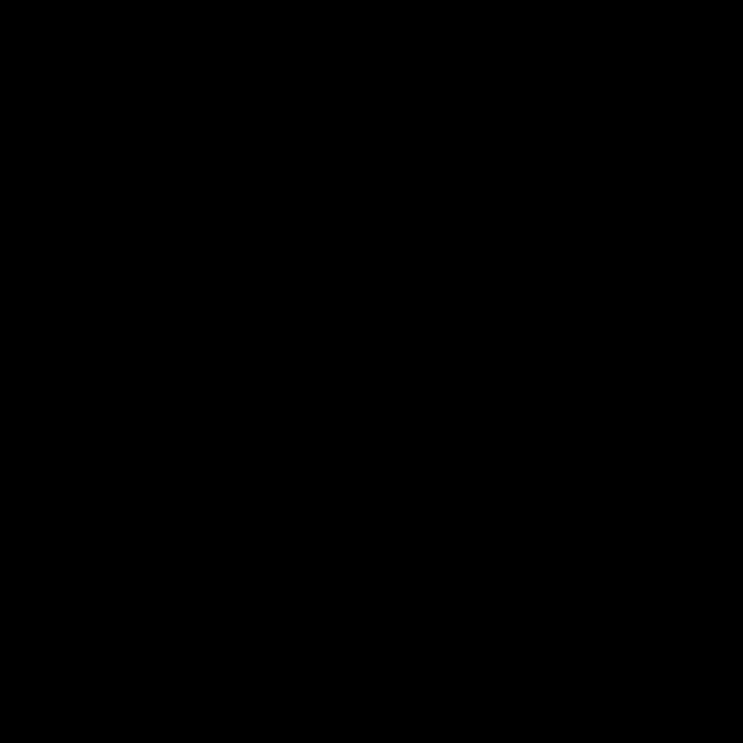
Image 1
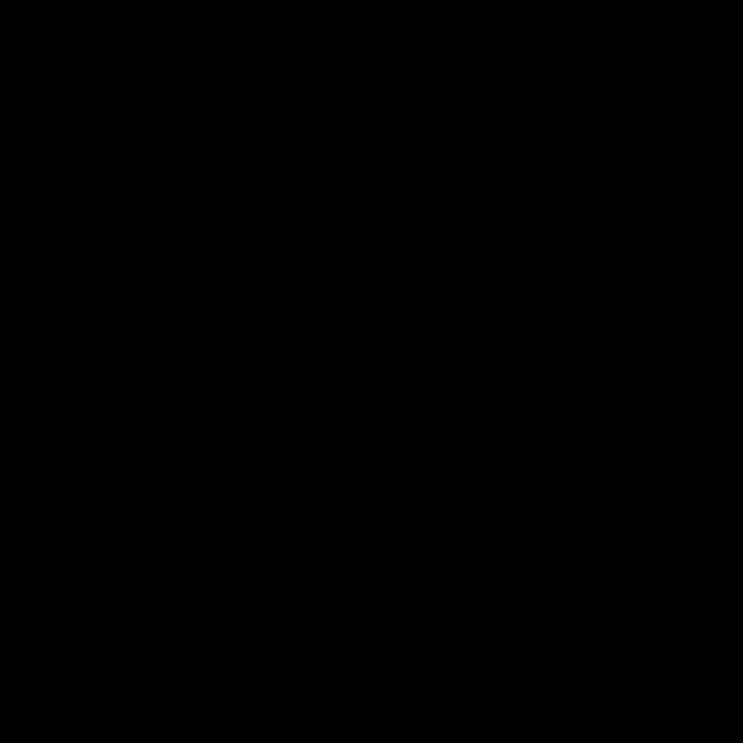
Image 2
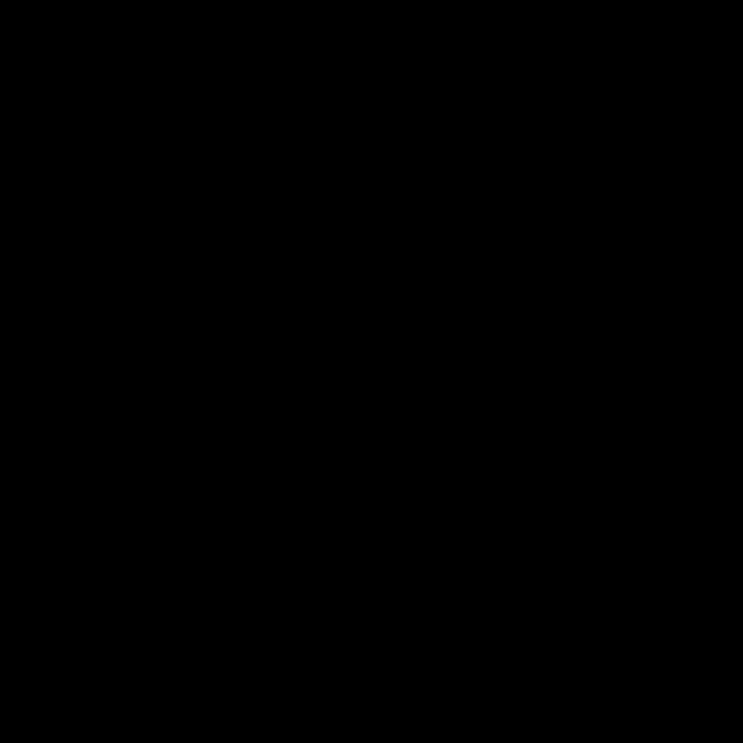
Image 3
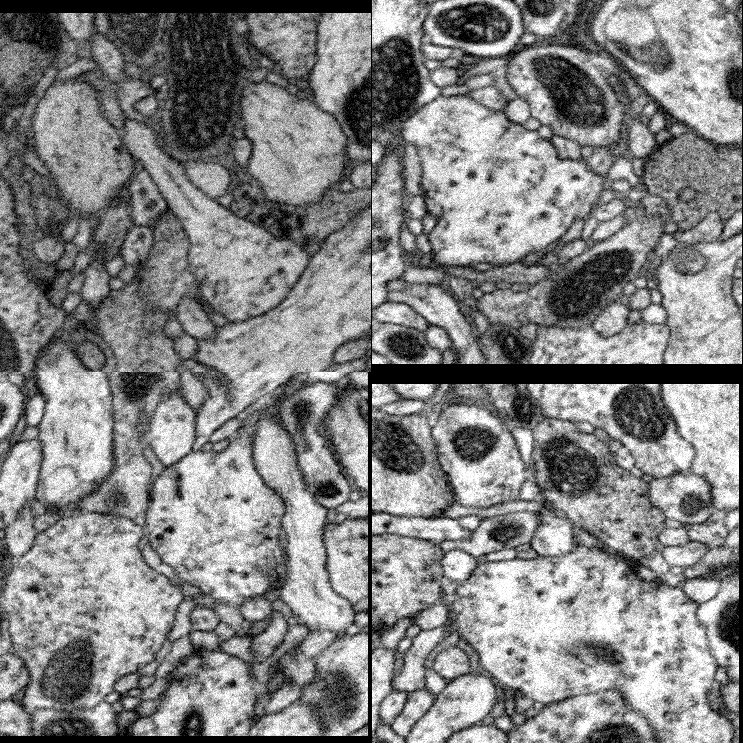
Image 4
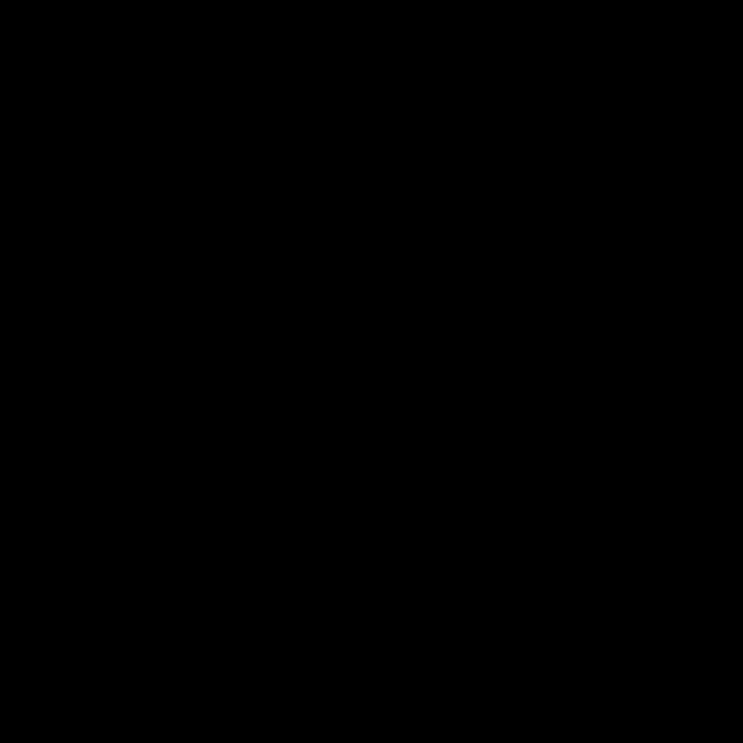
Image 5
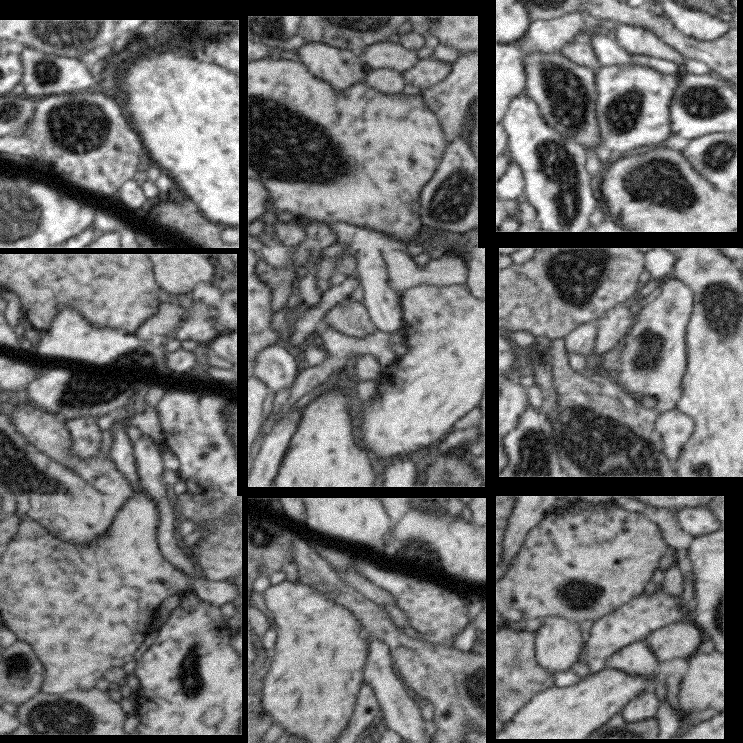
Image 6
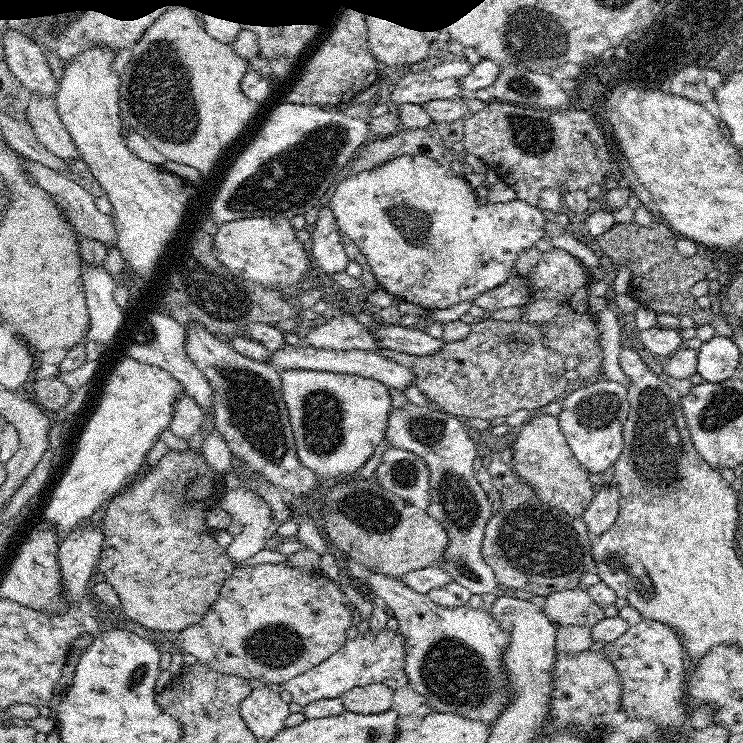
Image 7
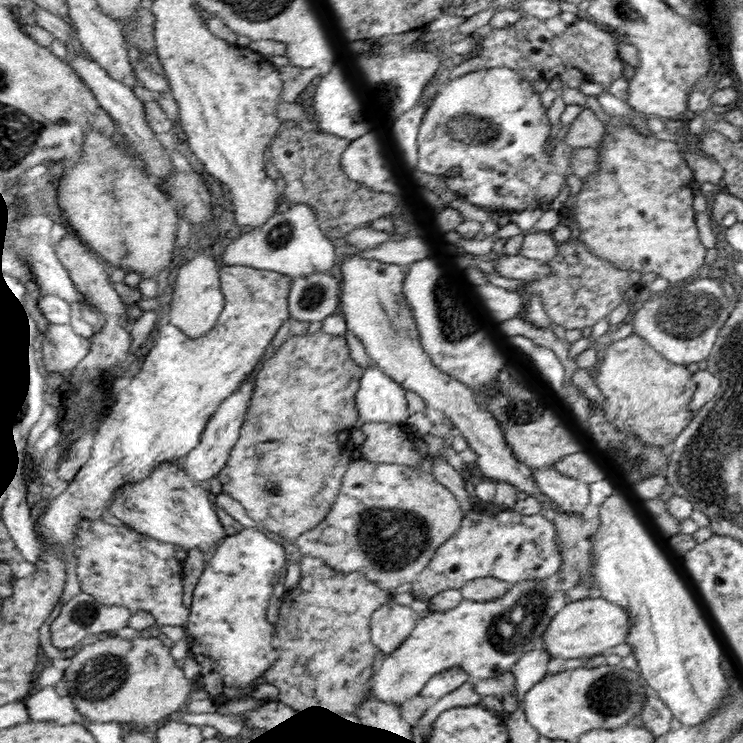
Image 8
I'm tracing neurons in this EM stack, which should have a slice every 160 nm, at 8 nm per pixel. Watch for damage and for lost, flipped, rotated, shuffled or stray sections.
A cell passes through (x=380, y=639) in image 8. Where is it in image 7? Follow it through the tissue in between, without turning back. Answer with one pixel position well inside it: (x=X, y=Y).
(x=265, y=714)

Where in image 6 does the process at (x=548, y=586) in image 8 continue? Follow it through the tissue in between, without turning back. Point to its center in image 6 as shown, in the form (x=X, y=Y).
(x=556, y=724)

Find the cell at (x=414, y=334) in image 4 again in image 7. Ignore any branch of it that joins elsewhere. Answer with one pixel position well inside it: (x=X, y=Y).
(x=460, y=501)

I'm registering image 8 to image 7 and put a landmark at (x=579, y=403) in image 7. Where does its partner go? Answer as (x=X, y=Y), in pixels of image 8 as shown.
(x=672, y=306)

